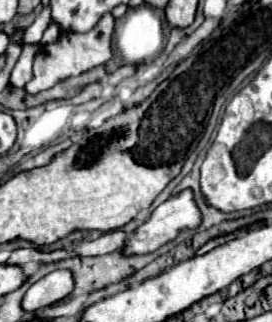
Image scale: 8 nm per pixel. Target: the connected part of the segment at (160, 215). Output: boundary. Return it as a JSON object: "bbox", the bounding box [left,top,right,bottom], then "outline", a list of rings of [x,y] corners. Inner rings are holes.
{"bbox":[125,191,199,255],"outline":[[[181,191],[163,205],[159,205],[151,219],[137,229],[137,239],[125,243],[127,255],[143,255],[159,249],[179,235],[183,229],[195,229],[199,225],[199,209],[193,203],[191,191]]]}

